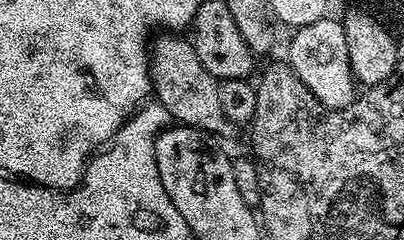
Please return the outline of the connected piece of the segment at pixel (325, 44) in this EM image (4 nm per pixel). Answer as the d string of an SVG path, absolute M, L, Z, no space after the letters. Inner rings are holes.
M334 19L314 20L314 24L306 24L295 31L292 43L288 46L288 55L286 61L291 66L292 71L314 92L316 99L323 104L327 110L341 110L346 108L358 96L358 83L352 69L350 68L350 52L346 52L346 32L344 31L343 21Z

